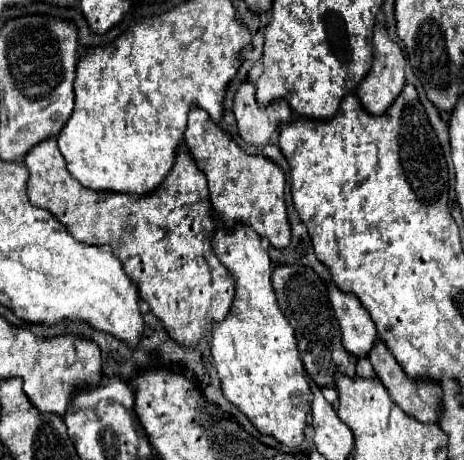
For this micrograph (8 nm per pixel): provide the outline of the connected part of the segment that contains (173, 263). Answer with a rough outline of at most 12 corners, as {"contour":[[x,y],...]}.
{"contour":[[56,137],[24,157],[30,201],[110,245],[172,339],[226,317],[206,175],[146,195],[86,189]]}

